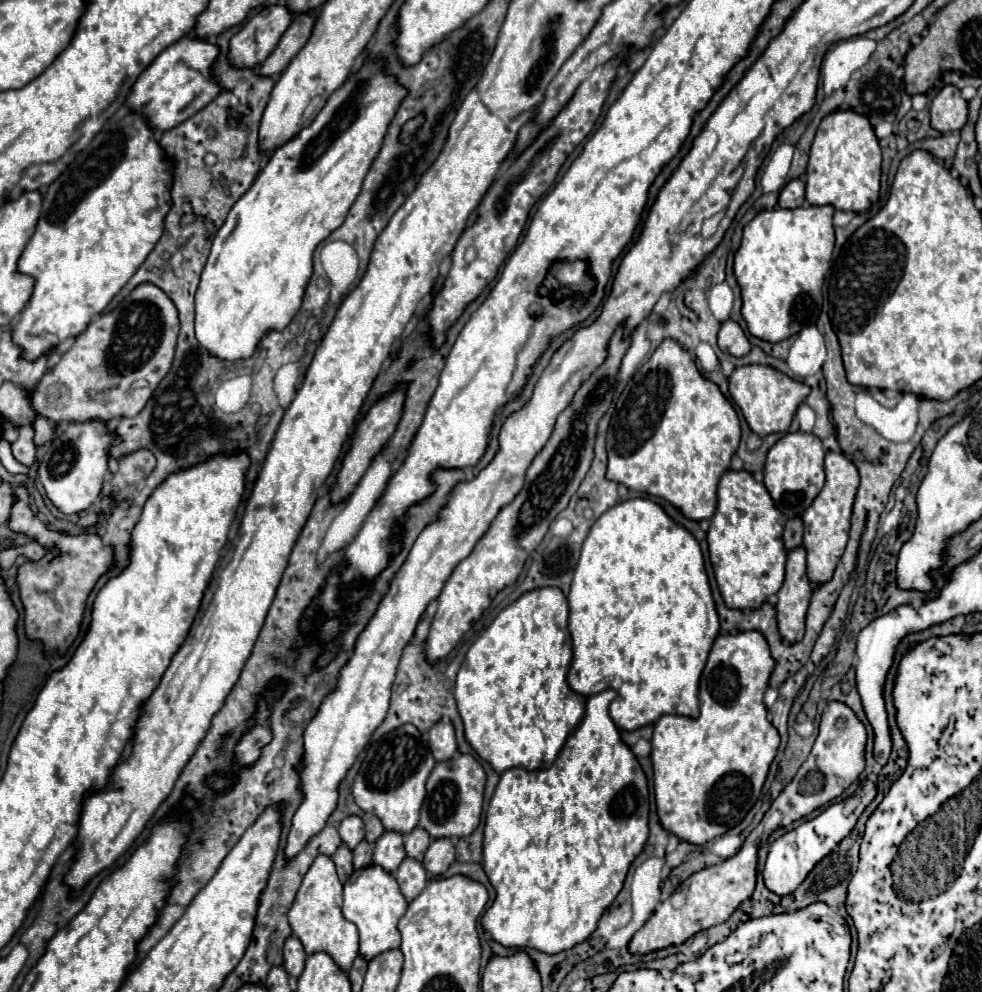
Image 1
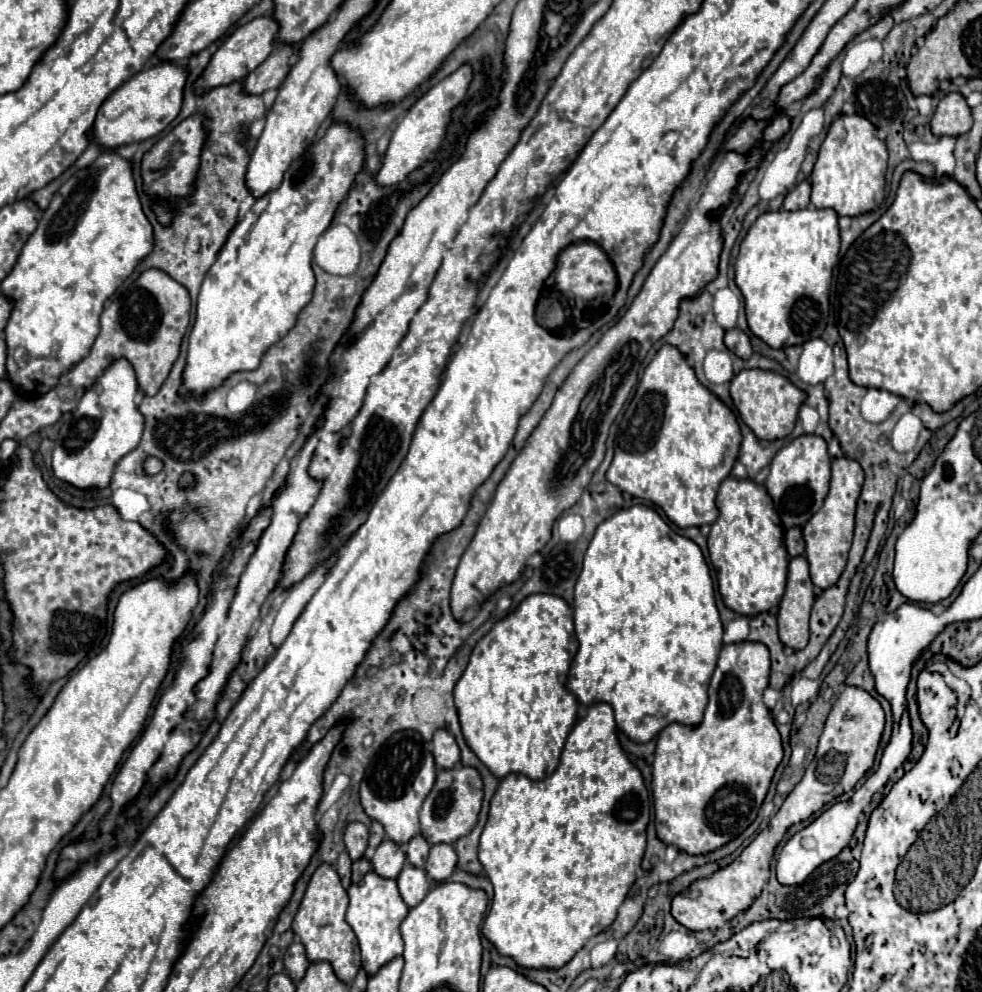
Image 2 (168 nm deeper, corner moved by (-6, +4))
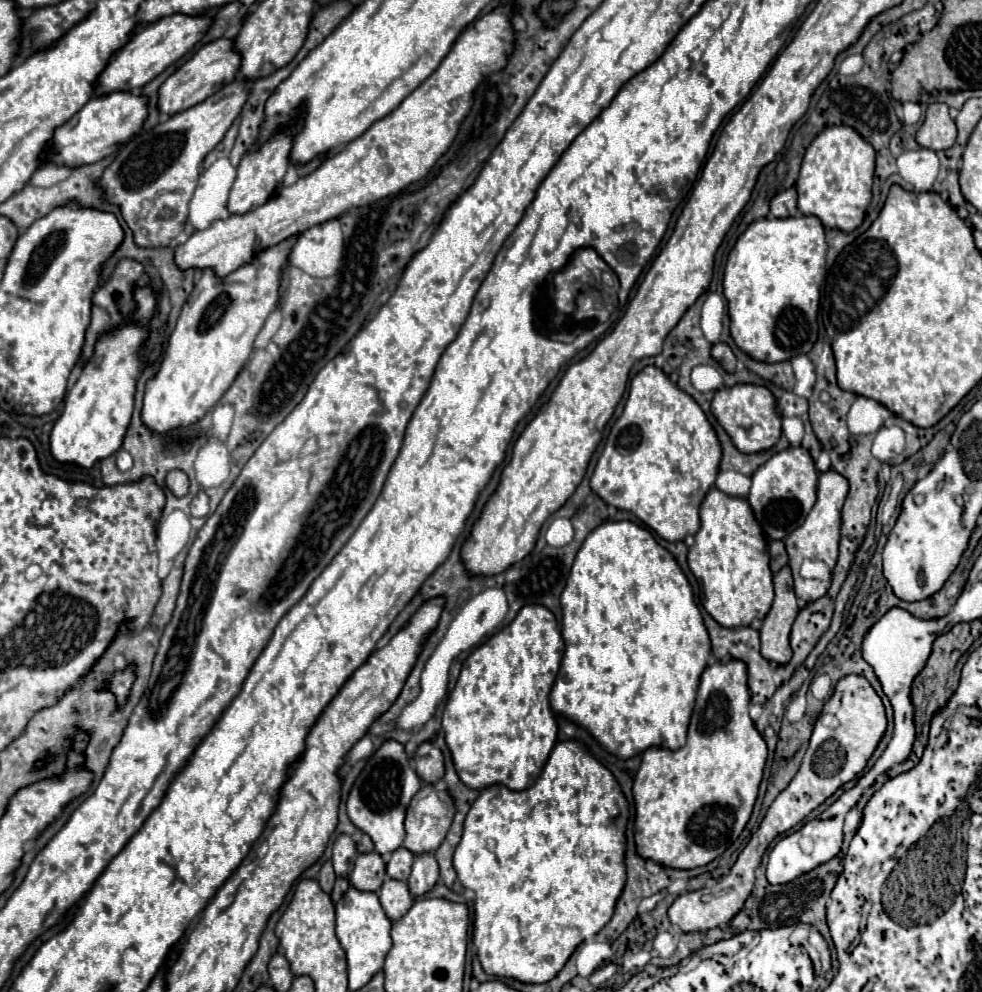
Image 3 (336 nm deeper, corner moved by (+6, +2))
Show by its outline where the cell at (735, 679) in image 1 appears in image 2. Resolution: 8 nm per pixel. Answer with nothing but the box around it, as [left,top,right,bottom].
[652,642,782,856]

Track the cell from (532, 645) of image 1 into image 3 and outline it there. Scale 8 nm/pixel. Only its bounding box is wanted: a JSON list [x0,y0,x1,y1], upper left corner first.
[442,604,564,790]

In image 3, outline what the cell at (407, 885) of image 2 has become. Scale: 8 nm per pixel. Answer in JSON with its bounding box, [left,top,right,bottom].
[380,878,414,920]

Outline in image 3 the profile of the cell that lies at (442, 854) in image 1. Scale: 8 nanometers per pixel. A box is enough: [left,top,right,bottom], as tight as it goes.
[408,852,440,896]

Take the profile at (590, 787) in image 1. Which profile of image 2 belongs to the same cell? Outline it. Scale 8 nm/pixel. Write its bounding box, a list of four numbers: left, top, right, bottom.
[478,704,650,970]

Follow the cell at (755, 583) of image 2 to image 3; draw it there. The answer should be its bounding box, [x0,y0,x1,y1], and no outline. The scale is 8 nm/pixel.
[688,488,772,628]

